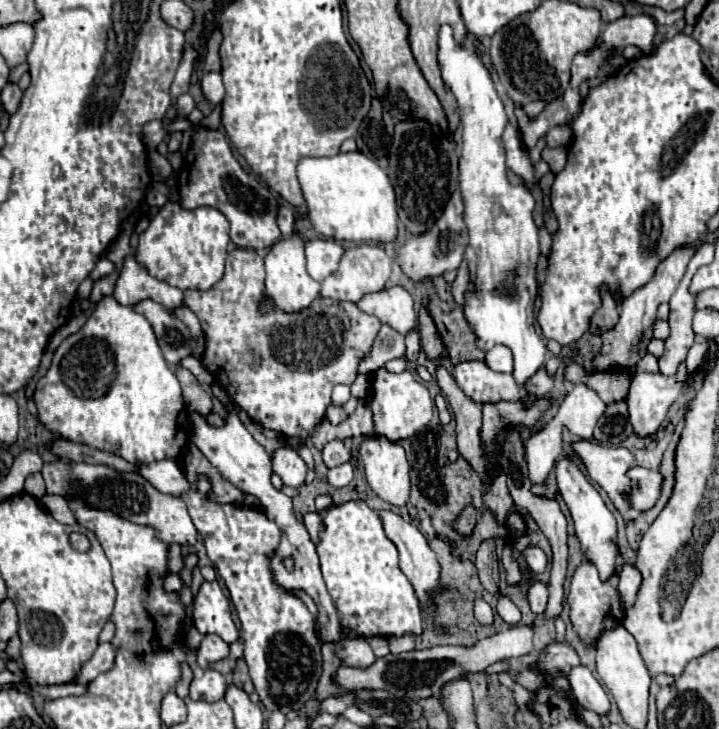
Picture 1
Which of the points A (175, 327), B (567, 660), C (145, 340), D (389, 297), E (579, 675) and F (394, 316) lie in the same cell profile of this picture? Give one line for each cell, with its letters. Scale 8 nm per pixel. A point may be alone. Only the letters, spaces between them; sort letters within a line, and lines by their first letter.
A
B
C
D F
E

